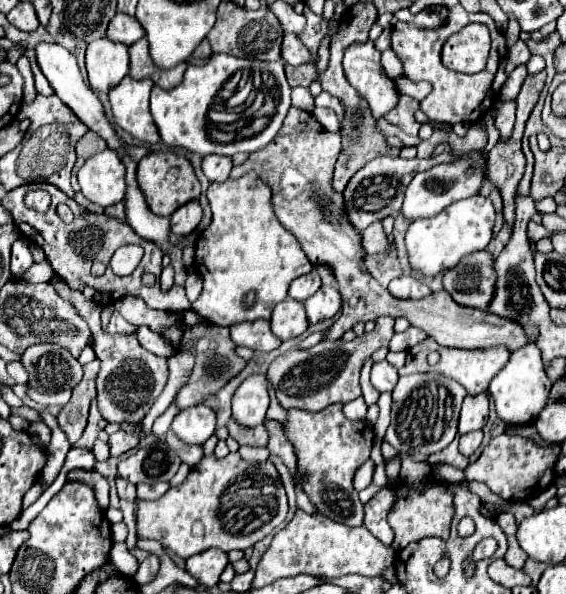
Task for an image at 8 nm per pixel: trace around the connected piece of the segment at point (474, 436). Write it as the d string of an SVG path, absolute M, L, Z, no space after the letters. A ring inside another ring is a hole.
M470 432L466 436L460 436L460 452L466 456L472 456L478 448L478 432Z

